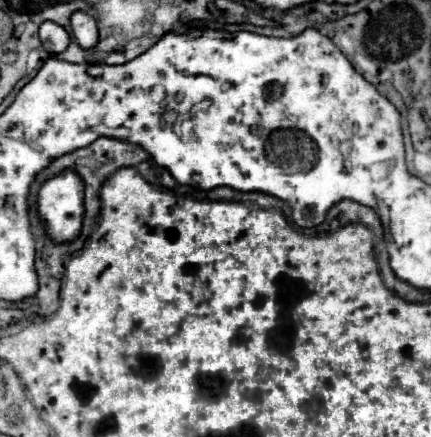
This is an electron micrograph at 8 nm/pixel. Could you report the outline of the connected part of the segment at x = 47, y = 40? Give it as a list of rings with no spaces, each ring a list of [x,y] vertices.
[[[42,22],[40,24],[40,40],[42,40],[44,50],[50,54],[60,54],[70,44],[68,32],[62,26],[58,26],[56,22]]]

